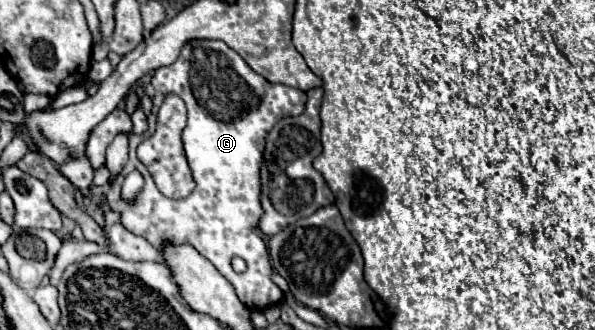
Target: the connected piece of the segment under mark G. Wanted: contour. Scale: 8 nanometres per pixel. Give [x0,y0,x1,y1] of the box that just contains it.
[108,40,306,310]

